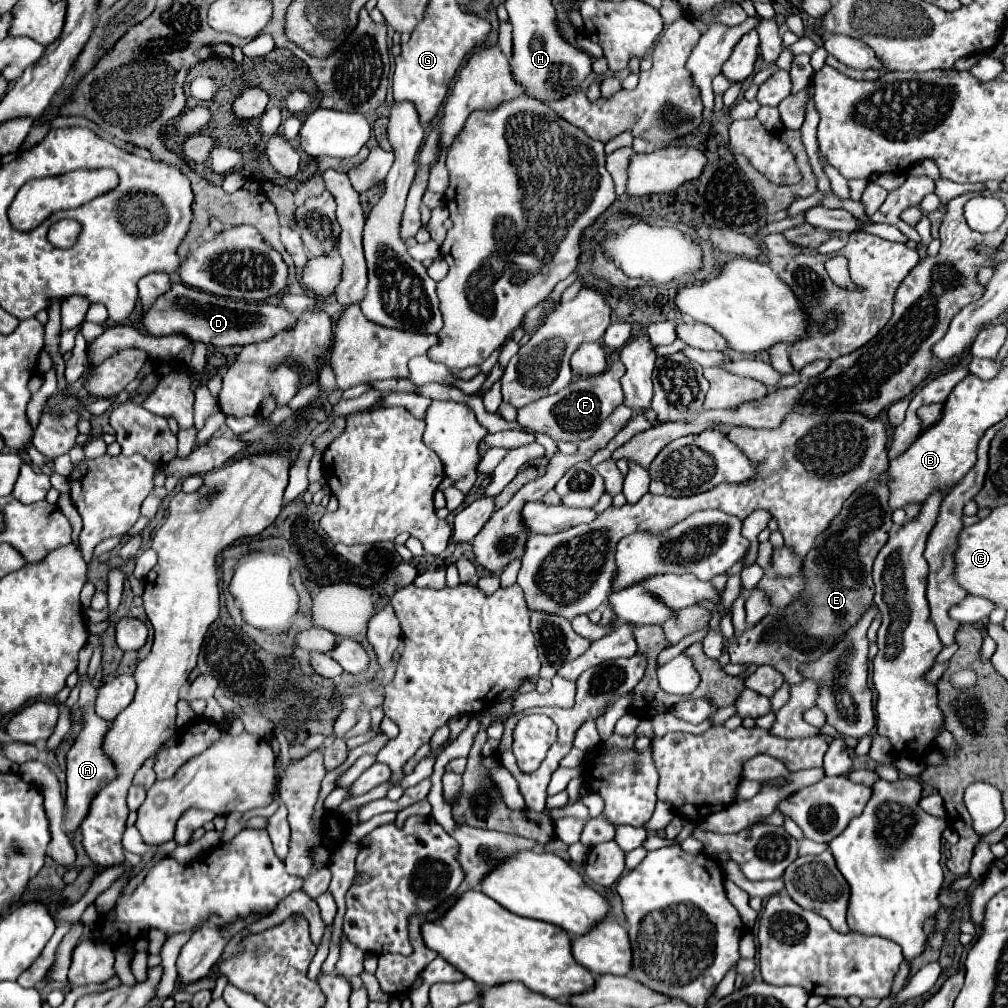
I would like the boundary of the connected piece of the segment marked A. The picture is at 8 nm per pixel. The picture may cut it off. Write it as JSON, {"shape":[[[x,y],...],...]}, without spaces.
{"shape":[[[83,679],[81,685],[81,695],[79,695],[79,703],[77,707],[83,713],[83,729],[79,731],[77,739],[73,741],[71,749],[67,751],[67,791],[65,791],[65,805],[67,805],[67,821],[65,821],[65,831],[71,835],[81,821],[87,815],[89,803],[93,801],[93,797],[101,791],[101,787],[109,785],[109,781],[113,781],[113,777],[117,775],[117,767],[113,765],[113,759],[103,751],[103,739],[105,733],[109,731],[109,721],[97,717],[95,713],[95,699],[97,699],[97,689]]]}

